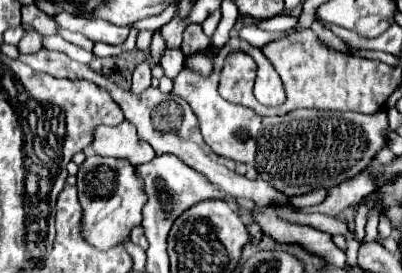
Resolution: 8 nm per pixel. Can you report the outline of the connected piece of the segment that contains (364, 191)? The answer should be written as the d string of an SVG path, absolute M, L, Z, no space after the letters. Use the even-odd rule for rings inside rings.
M361 173L345 183L341 183L339 187L333 187L329 189L329 195L325 197L325 201L321 205L315 205L315 207L307 207L305 211L311 213L311 211L317 211L317 213L327 213L331 217L335 217L339 211L351 207L351 203L359 203L361 197L369 195L375 191L375 183L377 183L377 177L375 175L369 175L369 173Z

